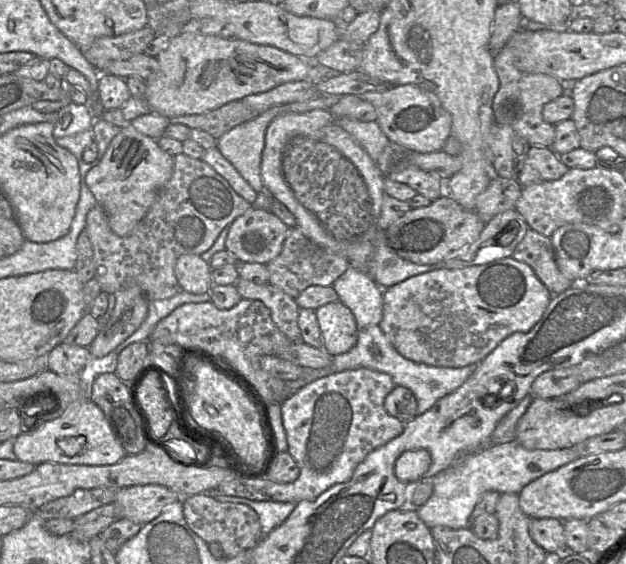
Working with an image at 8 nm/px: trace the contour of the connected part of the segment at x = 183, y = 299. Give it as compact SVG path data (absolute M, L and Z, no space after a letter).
M211 289L202 294L192 294L180 290L167 299L149 300L147 314L141 325L113 351L119 354L126 346L133 342L147 341L156 324L178 306L186 303L207 301L211 301Z

